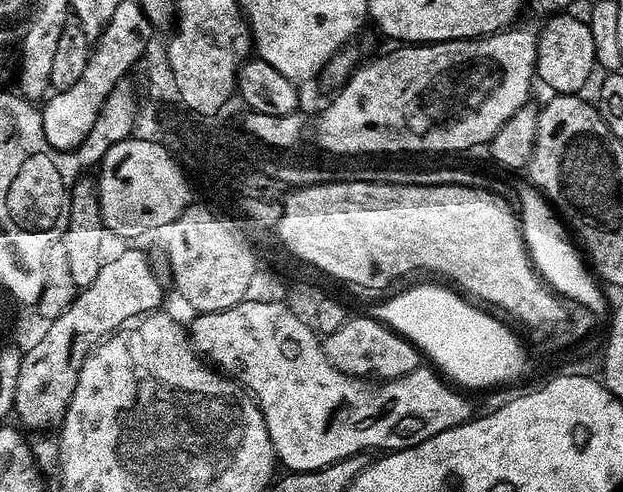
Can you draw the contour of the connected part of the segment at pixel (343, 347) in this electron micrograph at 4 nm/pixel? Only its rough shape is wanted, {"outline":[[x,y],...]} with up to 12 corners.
{"outline":[[372,316],[348,317],[322,343],[351,378],[420,369],[418,347]]}

